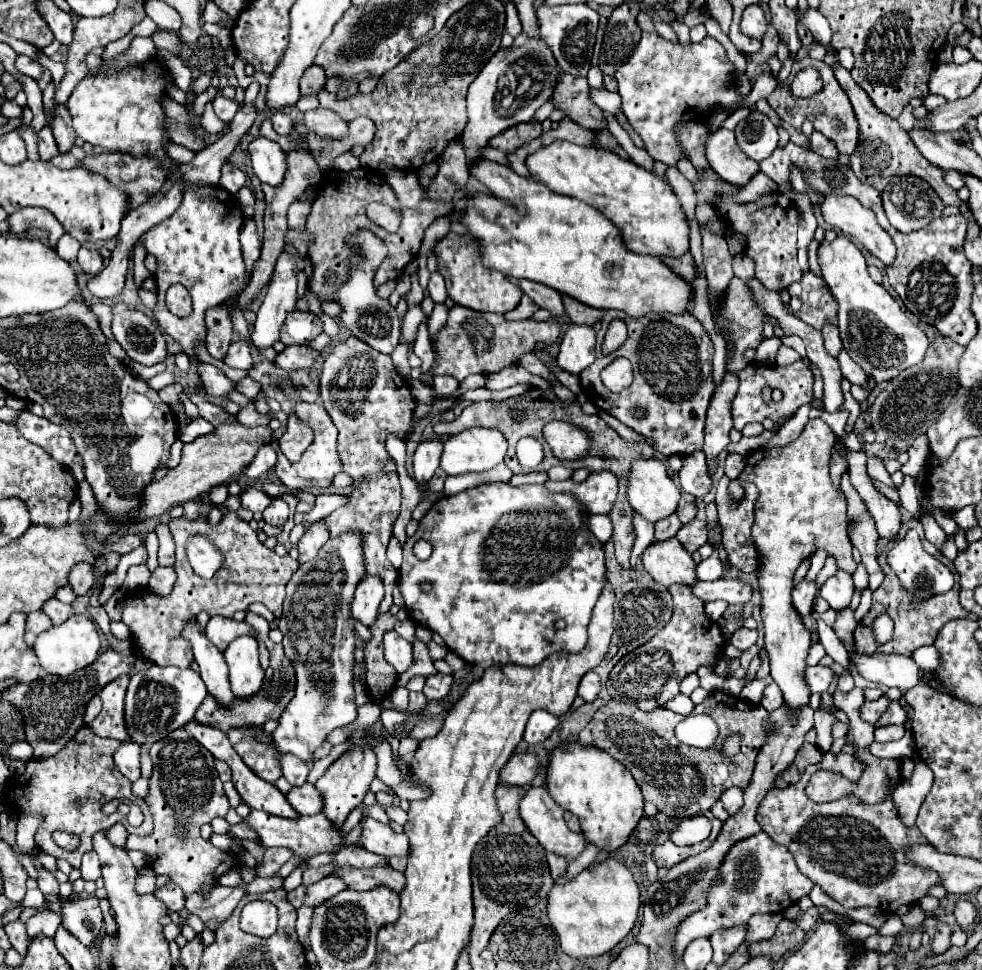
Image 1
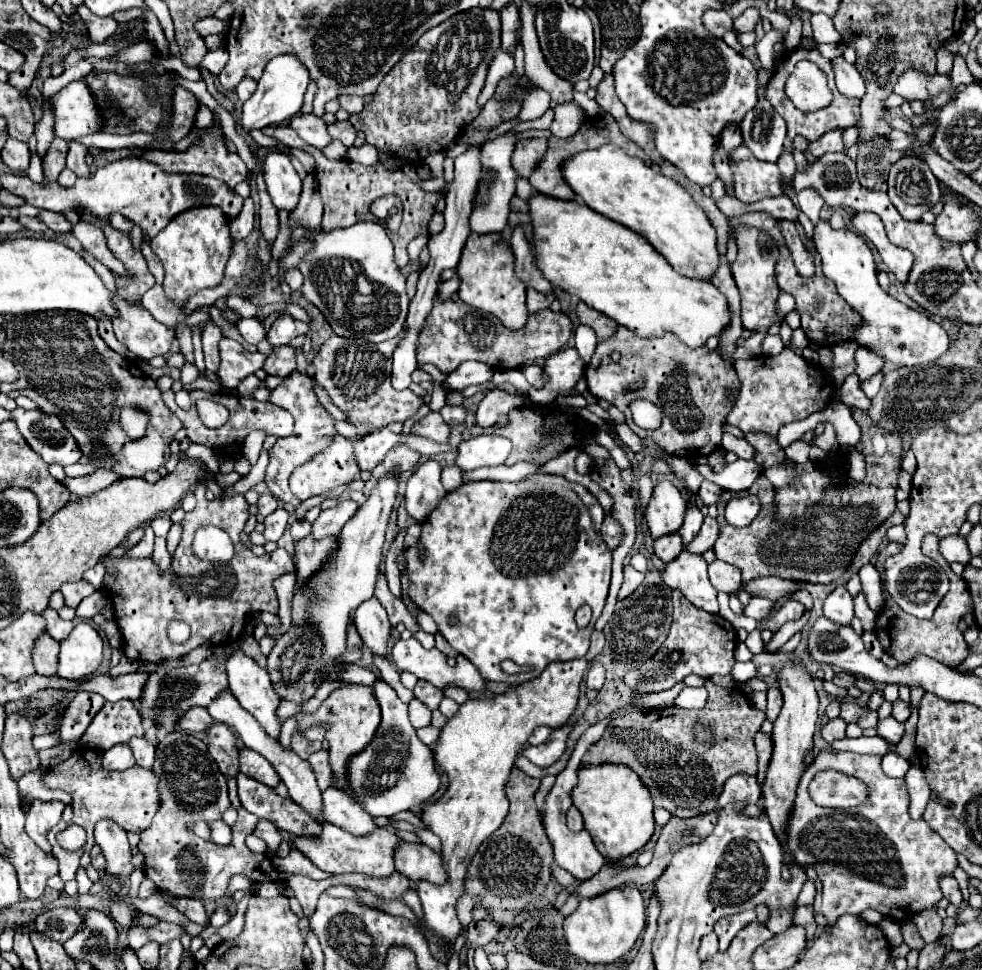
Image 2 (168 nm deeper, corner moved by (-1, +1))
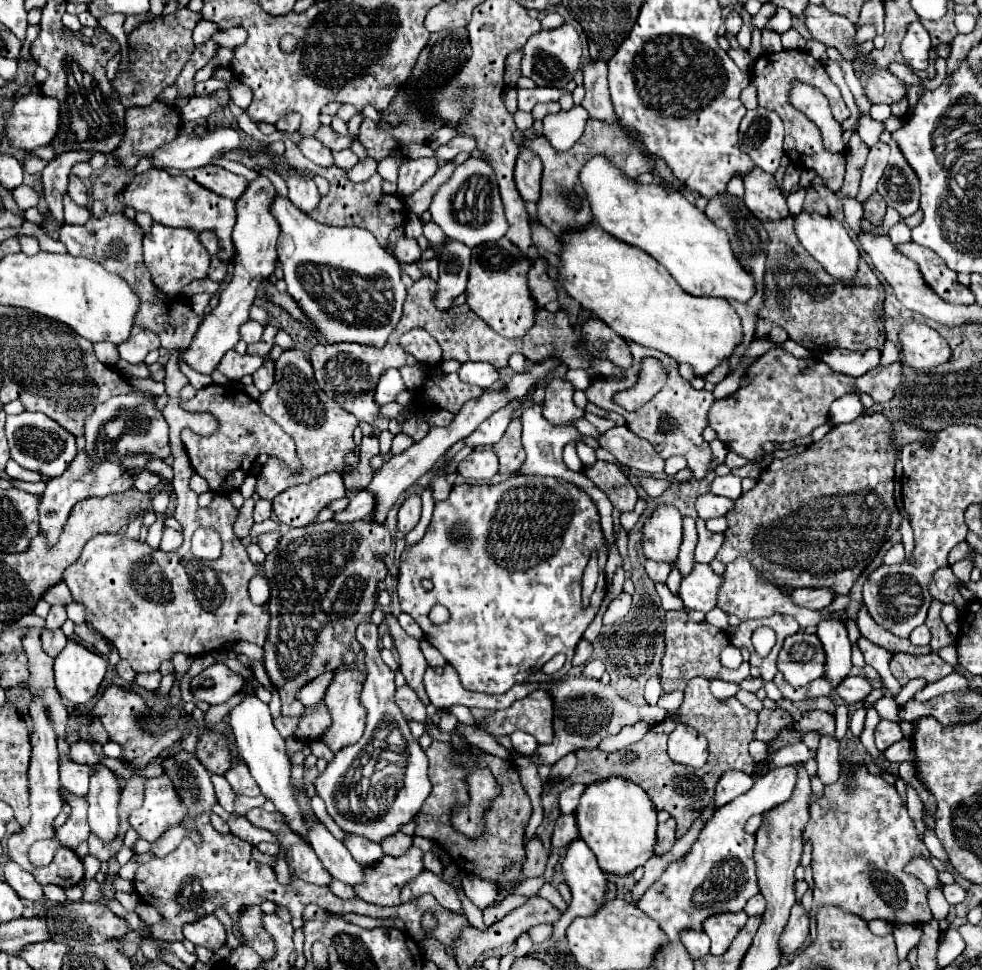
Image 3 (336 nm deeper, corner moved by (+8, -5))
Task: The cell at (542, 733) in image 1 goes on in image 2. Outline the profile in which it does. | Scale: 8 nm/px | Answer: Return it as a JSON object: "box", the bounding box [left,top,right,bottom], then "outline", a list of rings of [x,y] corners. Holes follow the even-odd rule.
{"box":[528,725,552,745],"outline":[[[540,725],[540,727],[536,727],[536,729],[534,729],[534,733],[530,735],[528,743],[530,743],[530,745],[540,745],[540,743],[544,743],[544,741],[550,737],[550,733],[552,733],[552,729],[550,729],[550,727]]]}

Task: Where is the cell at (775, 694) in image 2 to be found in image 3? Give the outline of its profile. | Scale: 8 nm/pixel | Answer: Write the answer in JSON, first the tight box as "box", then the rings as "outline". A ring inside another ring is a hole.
{"box":[755,709,793,745],"outline":[[[761,709],[755,737],[769,745],[769,743],[775,741],[779,729],[785,729],[785,725],[793,725],[793,719],[787,711],[783,711],[783,709],[775,709],[775,711]]]}

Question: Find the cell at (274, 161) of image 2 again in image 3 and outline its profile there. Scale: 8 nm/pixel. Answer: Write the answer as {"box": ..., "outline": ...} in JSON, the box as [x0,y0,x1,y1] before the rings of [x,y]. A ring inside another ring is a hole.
{"box":[271,195,407,349],"outline":[[[281,195],[275,197],[271,211],[281,225],[277,251],[279,251],[281,269],[285,273],[287,293],[307,313],[307,317],[319,329],[319,335],[329,343],[349,341],[349,343],[373,345],[383,349],[389,333],[395,329],[395,325],[401,319],[401,309],[407,295],[407,289],[401,281],[401,267],[395,255],[387,253],[387,249],[383,249],[377,243],[371,231],[361,227],[319,225],[317,221],[313,221],[309,215],[299,211],[289,199],[283,199]]]}

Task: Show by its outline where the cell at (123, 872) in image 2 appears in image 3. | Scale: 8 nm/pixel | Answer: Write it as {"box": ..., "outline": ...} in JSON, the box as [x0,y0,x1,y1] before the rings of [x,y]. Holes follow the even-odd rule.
{"box":[87,765,119,841],"outline":[[[97,765],[91,775],[91,785],[87,793],[89,801],[89,827],[103,841],[113,841],[119,829],[117,803],[119,803],[119,783],[117,775],[105,765]]]}

